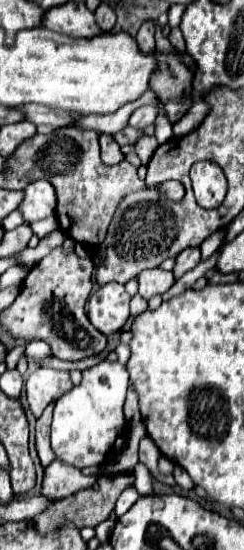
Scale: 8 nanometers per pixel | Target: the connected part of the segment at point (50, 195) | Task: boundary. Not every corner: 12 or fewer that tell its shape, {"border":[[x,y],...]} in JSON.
{"border":[[50,182],[24,188],[20,214],[36,222],[54,214],[56,194]]}

